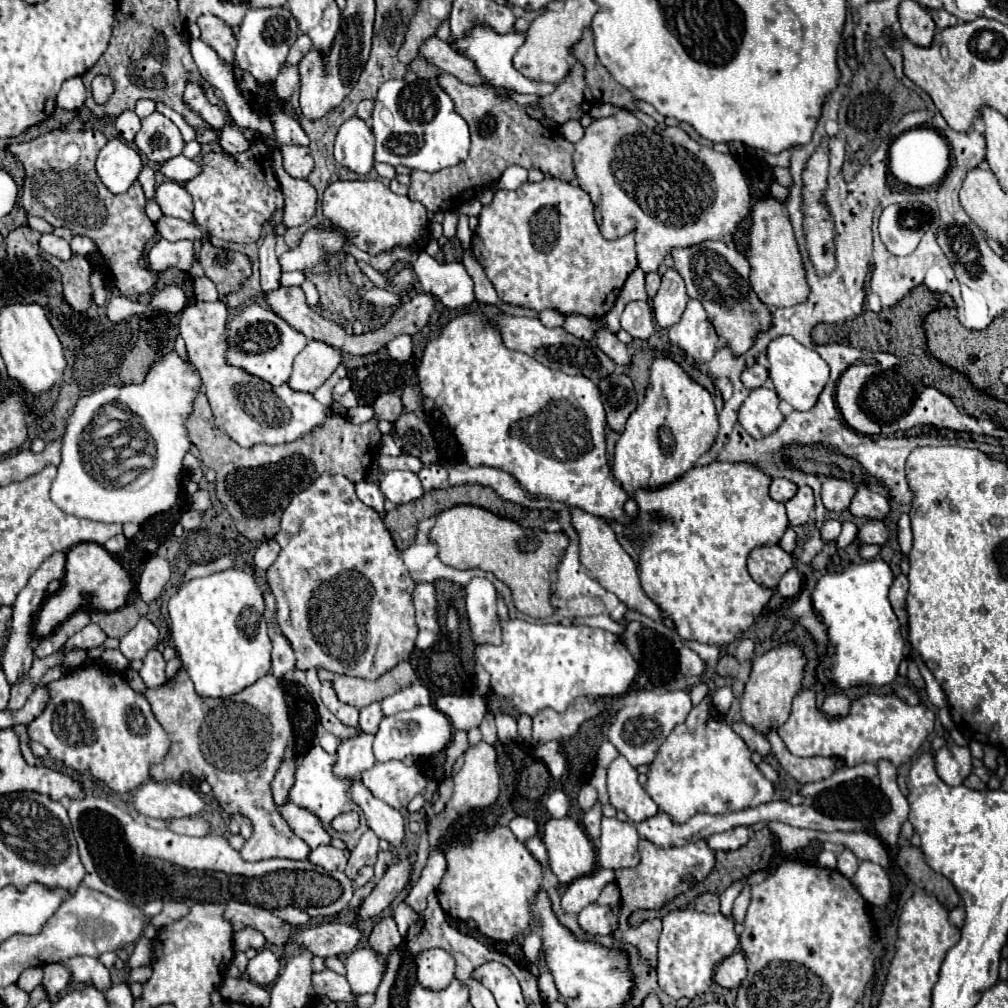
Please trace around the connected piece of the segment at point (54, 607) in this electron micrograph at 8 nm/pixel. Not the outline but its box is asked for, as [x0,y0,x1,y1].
[32,543,134,637]

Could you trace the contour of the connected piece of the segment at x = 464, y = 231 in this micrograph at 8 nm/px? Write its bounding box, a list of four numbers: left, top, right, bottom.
[456,215,472,251]

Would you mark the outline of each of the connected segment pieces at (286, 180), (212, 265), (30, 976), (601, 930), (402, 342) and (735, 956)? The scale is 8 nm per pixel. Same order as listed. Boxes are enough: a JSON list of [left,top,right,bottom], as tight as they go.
[[272,149,316,227],[200,243,250,297],[18,967,42,993],[578,903,618,935],[388,335,412,361],[714,951,746,989]]

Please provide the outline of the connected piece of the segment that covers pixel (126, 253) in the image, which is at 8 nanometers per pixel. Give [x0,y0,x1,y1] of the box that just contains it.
[8,129,158,297]

